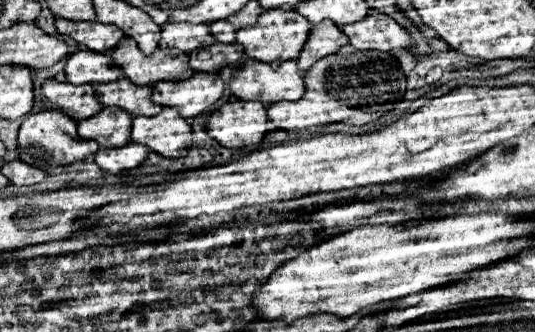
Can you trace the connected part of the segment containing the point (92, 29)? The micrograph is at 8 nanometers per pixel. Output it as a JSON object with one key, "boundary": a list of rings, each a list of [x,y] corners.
{"boundary":[[[56,19],[56,29],[58,33],[70,35],[78,45],[84,45],[90,51],[106,53],[114,49],[126,35],[114,27],[114,25],[104,25],[100,21],[86,23],[86,21],[70,21],[70,19]]]}

